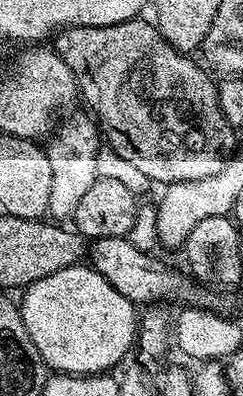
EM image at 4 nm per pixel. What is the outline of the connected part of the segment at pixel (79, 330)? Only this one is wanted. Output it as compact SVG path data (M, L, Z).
M77 264L62 268L62 272L42 276L42 280L27 286L23 294L24 299L18 302L20 315L26 324L26 332L30 332L30 340L34 340L34 348L38 348L49 371L81 376L103 374L111 371L111 366L118 365L127 354L129 357L138 333L137 307L93 270L91 265Z

